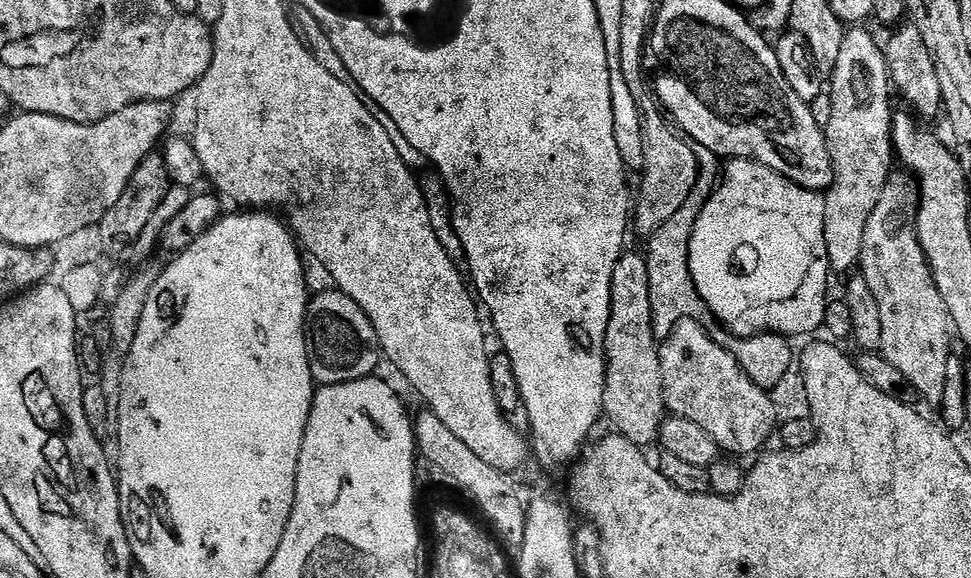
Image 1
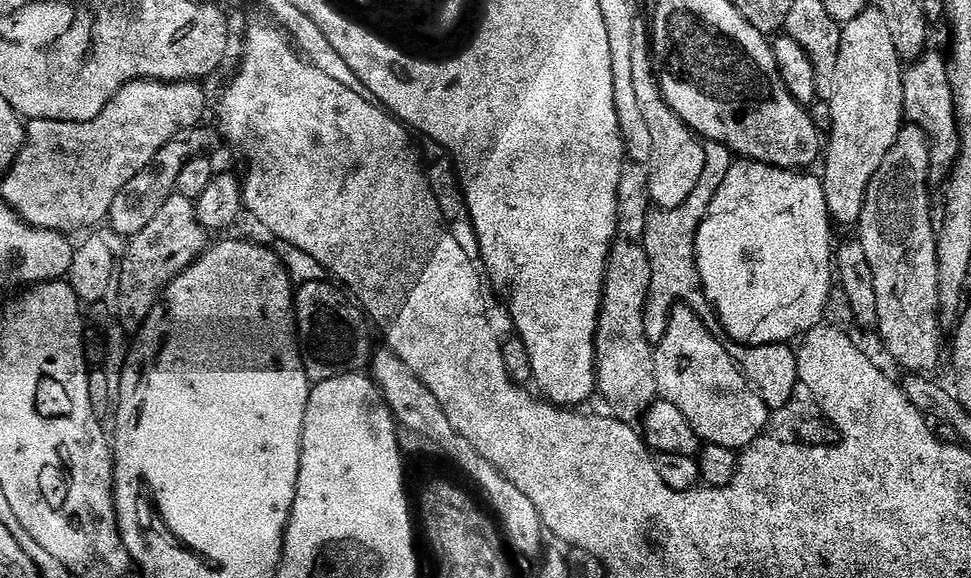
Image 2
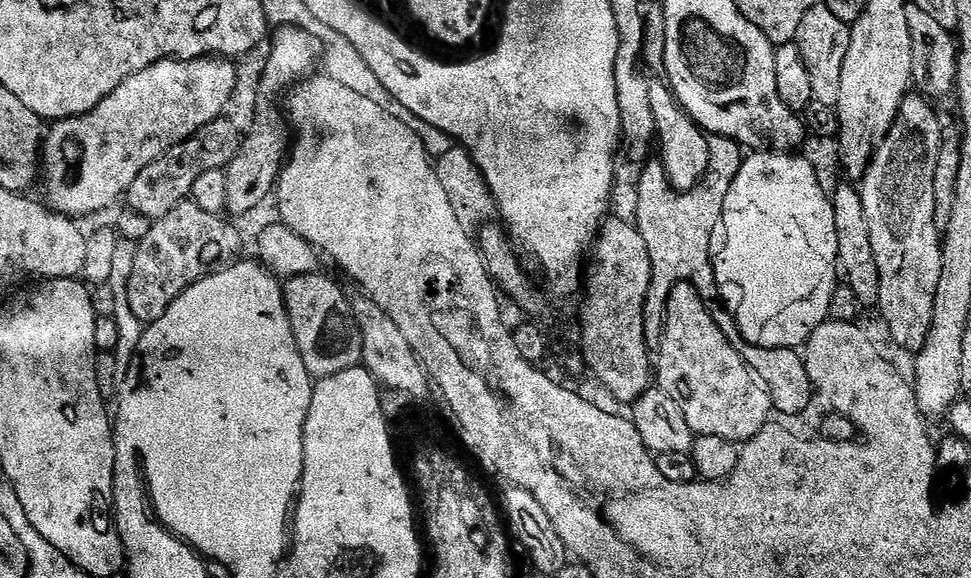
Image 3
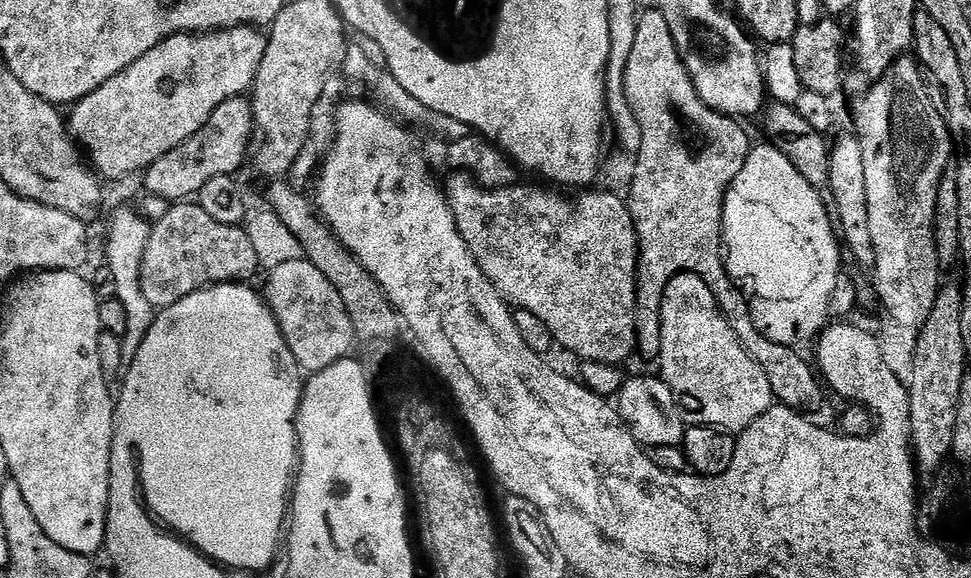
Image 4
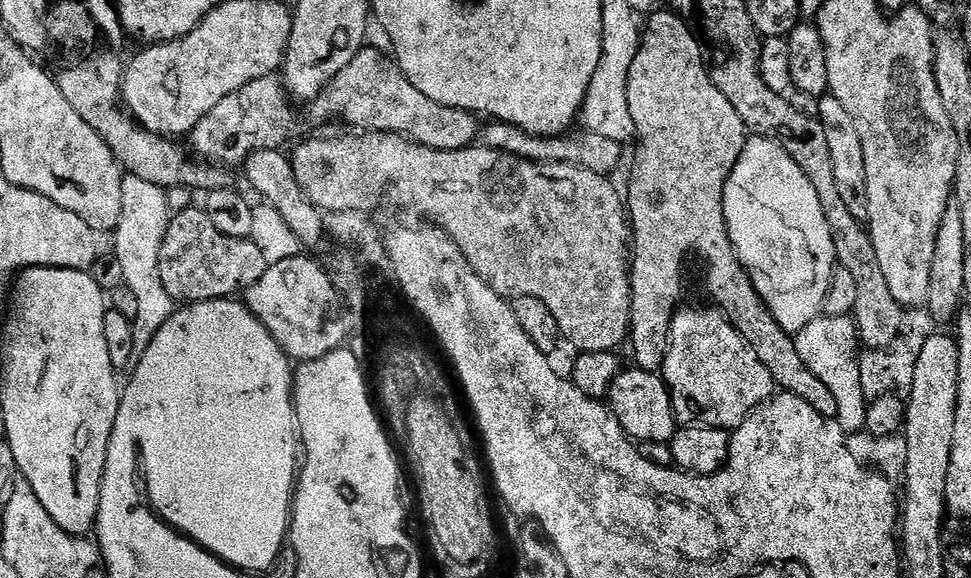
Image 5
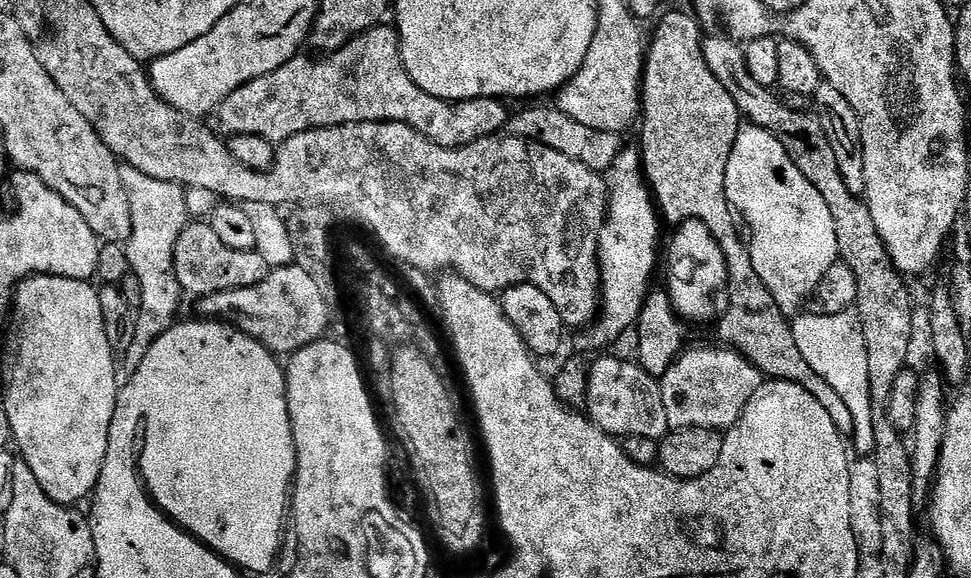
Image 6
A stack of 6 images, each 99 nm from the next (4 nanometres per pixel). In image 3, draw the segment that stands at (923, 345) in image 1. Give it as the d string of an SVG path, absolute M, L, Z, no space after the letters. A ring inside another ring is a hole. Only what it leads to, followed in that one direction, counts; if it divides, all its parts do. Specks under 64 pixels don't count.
M908 94L900 103L900 113L896 115L896 120L890 126L887 135L881 137L879 144L876 146L876 152L872 155L872 160L868 163L868 168L864 171L864 179L859 181L858 191L860 193L860 201L862 202L862 210L866 214L866 226L870 234L870 246L874 250L874 262L878 268L880 275L880 299L878 301L878 309L884 315L884 324L888 327L888 332L892 335L892 340L900 348L912 348L918 350L924 344L925 337L928 336L929 322L932 318L932 306L934 294L938 288L938 278L942 272L942 236L938 231L938 220L936 224L936 211L938 205L932 194L932 183L934 182L934 166L941 159L940 153L940 120L936 117L936 112L931 108L929 101L920 94Z

